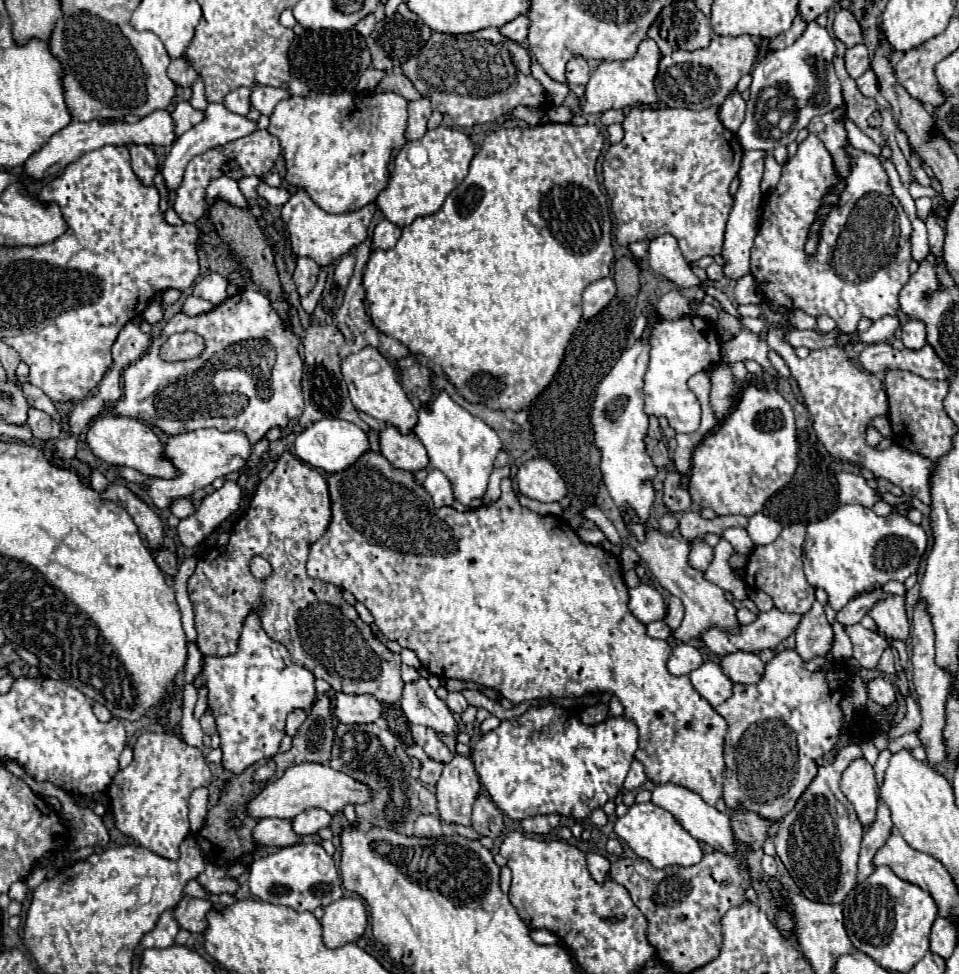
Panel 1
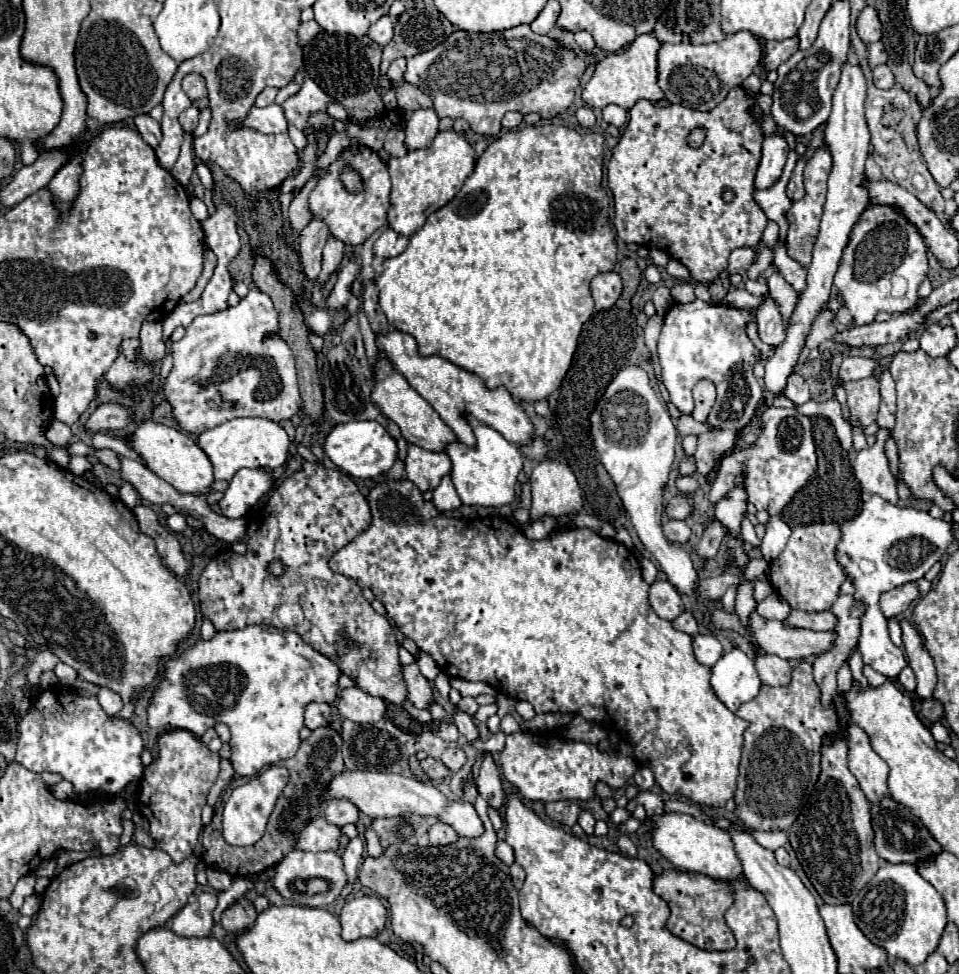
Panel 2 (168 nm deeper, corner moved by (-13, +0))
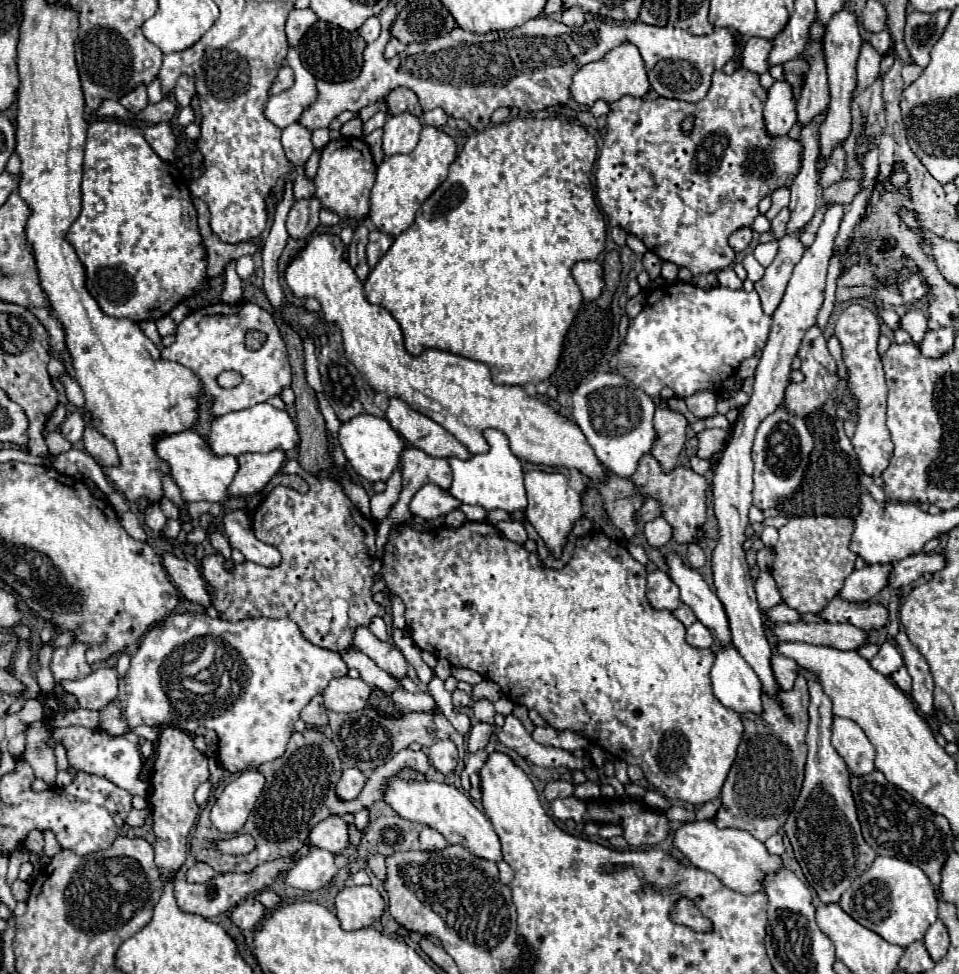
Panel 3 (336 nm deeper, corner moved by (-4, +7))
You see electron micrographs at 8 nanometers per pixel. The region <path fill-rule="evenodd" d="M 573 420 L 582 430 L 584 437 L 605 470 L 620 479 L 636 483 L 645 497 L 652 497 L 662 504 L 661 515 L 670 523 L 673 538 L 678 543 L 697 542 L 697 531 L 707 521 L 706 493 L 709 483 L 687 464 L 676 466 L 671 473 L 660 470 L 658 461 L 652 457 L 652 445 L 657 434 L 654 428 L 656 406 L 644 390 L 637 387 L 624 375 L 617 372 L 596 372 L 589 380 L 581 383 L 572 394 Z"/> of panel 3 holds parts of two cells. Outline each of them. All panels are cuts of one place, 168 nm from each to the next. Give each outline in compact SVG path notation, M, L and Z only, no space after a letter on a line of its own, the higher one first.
M611 371L596 372L573 390L571 397L573 412L569 417L580 427L605 470L620 479L631 480L640 459L651 454L657 438L654 428L656 406L652 398L624 375Z
M646 454L640 459L637 471L631 477L631 482L638 485L645 497L659 500L663 507L661 516L672 526L673 538L678 543L690 544L697 542L697 531L707 521L706 493L710 485L703 475L694 473L687 464L682 466L683 464L680 464L671 473L666 474L660 470L660 465L652 454Z

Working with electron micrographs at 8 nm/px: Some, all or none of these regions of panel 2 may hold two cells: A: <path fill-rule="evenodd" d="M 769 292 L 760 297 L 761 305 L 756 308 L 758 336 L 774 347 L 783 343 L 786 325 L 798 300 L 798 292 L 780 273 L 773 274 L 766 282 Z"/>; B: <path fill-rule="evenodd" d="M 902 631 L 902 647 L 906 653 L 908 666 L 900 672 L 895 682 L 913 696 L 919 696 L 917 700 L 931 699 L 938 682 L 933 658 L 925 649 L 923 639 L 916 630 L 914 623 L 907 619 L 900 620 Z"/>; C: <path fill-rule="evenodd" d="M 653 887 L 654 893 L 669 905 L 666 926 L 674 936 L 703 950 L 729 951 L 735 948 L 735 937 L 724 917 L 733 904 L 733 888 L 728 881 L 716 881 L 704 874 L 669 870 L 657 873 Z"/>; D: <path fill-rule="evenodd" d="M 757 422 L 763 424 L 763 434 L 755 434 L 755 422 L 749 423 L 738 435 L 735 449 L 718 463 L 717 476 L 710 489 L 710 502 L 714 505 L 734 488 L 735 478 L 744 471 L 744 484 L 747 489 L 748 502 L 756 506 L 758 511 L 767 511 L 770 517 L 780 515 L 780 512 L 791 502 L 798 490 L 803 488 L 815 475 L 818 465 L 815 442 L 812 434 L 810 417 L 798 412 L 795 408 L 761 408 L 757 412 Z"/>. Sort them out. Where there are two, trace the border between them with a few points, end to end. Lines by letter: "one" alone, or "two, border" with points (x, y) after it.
A: two, border (769, 291), (771, 297), (776, 302), (782, 320), (786, 324)
B: two, border (908, 665), (916, 681), (913, 693)
C: one
D: one

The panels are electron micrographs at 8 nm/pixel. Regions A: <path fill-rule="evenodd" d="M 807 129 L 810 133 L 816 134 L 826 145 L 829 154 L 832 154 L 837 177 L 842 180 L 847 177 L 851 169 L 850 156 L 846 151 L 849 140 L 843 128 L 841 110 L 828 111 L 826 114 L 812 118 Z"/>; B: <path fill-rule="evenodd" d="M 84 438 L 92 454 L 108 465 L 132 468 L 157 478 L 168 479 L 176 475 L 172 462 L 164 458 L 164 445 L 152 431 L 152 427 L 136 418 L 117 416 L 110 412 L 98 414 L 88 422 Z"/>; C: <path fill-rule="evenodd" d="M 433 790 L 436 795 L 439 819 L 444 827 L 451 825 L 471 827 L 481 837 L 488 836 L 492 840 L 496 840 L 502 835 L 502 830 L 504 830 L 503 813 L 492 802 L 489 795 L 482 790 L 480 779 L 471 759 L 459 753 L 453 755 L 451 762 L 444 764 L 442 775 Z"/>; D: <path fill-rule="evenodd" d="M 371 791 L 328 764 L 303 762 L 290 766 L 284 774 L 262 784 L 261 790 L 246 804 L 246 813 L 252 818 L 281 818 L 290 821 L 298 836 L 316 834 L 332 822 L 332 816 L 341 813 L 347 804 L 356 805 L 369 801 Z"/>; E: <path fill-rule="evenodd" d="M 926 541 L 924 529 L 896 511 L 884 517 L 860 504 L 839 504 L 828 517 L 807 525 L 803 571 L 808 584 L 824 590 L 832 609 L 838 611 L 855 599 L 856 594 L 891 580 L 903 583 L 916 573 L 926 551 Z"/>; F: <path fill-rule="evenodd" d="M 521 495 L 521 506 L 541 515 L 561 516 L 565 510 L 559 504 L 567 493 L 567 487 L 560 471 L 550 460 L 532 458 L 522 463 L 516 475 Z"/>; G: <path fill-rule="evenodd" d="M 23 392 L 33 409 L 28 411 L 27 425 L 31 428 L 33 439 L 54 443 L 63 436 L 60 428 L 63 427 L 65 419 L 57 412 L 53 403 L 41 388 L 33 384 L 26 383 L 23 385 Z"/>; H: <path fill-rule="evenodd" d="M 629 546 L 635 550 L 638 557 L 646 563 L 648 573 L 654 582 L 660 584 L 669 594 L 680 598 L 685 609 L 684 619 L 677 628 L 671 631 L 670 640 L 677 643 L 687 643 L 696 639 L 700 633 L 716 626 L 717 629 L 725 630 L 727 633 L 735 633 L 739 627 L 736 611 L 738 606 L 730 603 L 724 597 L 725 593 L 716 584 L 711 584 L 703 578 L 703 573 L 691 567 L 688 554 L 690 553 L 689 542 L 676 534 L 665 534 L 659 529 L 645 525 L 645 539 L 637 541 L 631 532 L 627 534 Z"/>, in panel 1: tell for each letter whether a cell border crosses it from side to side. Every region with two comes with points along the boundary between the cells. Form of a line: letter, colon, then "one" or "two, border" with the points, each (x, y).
A: one
B: one
C: two, border (482, 790), (472, 804), (471, 826)
D: two, border (332, 815), (325, 809), (309, 807), (289, 820)
E: one
F: two, border (521, 495), (523, 494), (540, 501), (558, 502)
G: two, border (33, 409), (36, 408), (47, 412), (62, 424)
H: one

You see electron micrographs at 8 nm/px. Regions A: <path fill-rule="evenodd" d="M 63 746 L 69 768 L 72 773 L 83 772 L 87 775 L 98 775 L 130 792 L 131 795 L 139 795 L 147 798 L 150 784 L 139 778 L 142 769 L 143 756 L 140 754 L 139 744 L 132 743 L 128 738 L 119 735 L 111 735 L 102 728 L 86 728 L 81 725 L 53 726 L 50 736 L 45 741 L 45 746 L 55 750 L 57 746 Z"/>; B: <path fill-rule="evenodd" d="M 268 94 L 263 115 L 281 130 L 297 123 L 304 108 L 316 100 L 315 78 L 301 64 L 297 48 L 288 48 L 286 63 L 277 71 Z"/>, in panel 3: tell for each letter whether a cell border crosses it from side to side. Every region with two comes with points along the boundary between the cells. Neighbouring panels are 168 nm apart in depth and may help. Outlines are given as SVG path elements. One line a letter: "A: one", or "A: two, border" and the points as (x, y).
A: one
B: two, border (286, 62), (292, 68), (293, 82), (286, 90), (276, 94), (269, 94)

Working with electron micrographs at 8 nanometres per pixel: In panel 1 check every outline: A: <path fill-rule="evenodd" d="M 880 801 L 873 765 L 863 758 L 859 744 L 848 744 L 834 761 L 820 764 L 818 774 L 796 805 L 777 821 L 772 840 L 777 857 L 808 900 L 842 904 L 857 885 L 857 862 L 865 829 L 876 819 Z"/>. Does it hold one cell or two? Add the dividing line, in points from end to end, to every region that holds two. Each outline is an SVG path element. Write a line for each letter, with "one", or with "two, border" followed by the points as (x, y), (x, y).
A: two, border (862, 757), (855, 759), (843, 771), (840, 776), (839, 787), (864, 829)

